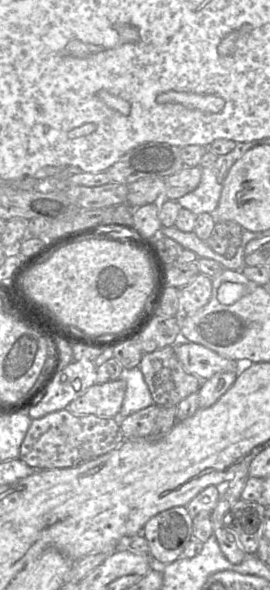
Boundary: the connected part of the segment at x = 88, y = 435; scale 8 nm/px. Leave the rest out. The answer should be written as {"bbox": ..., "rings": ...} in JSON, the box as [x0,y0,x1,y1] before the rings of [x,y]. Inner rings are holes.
{"bbox":[19,409,124,470],"rings":[[[67,409],[32,419],[21,444],[19,458],[35,470],[68,468],[117,448],[124,440],[119,417],[75,415]]]}

